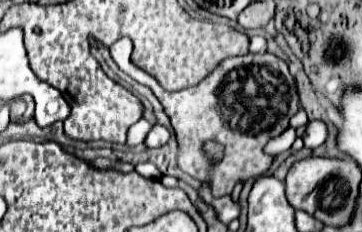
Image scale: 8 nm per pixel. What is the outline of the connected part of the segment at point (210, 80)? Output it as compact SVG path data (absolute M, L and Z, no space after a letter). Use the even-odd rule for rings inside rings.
M119 39L109 47L117 67L131 75L137 83L147 85L165 113L171 119L179 143L179 167L193 171L199 181L211 187L215 197L231 195L237 183L245 183L249 177L261 177L273 163L273 155L265 153L265 145L275 135L281 135L289 127L291 115L299 109L299 91L295 77L283 59L273 53L247 53L243 57L227 57L217 69L199 85L183 91L165 91L155 77L131 63L131 41ZM215 141L223 145L223 157L217 163L205 155L205 143Z

